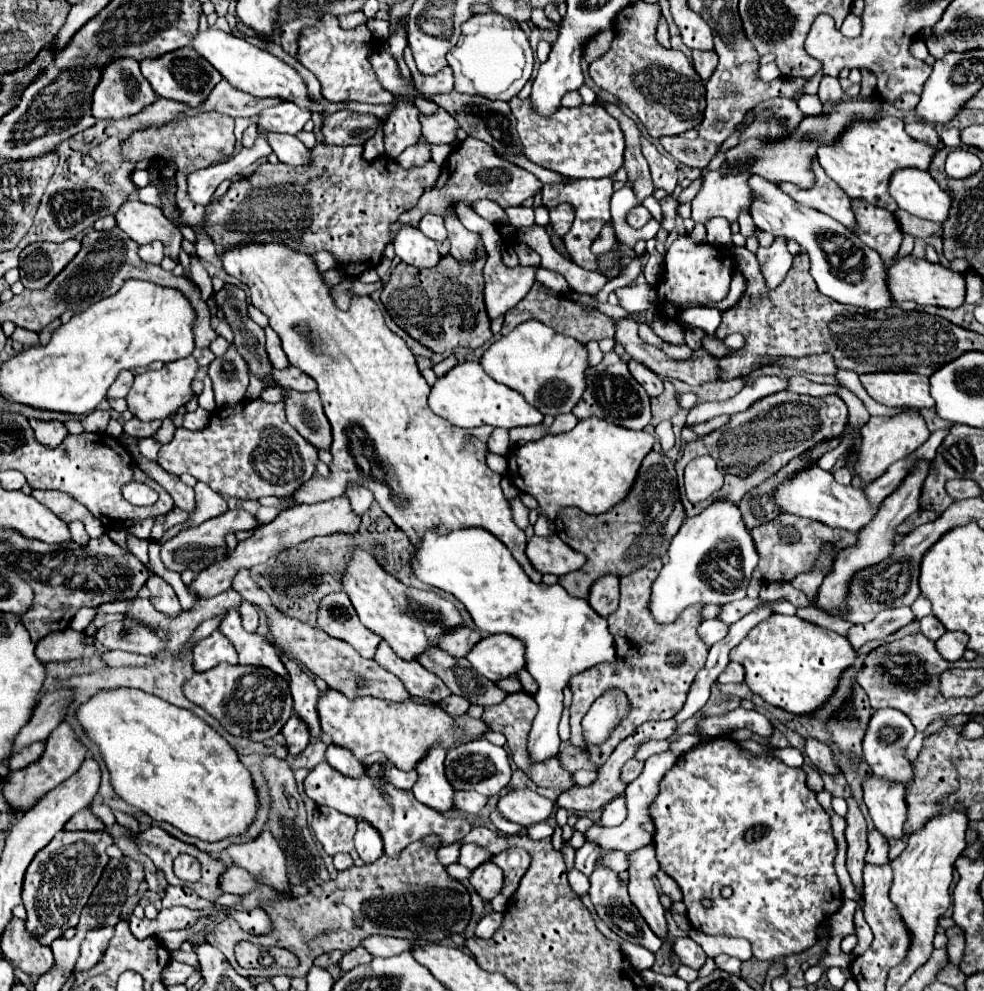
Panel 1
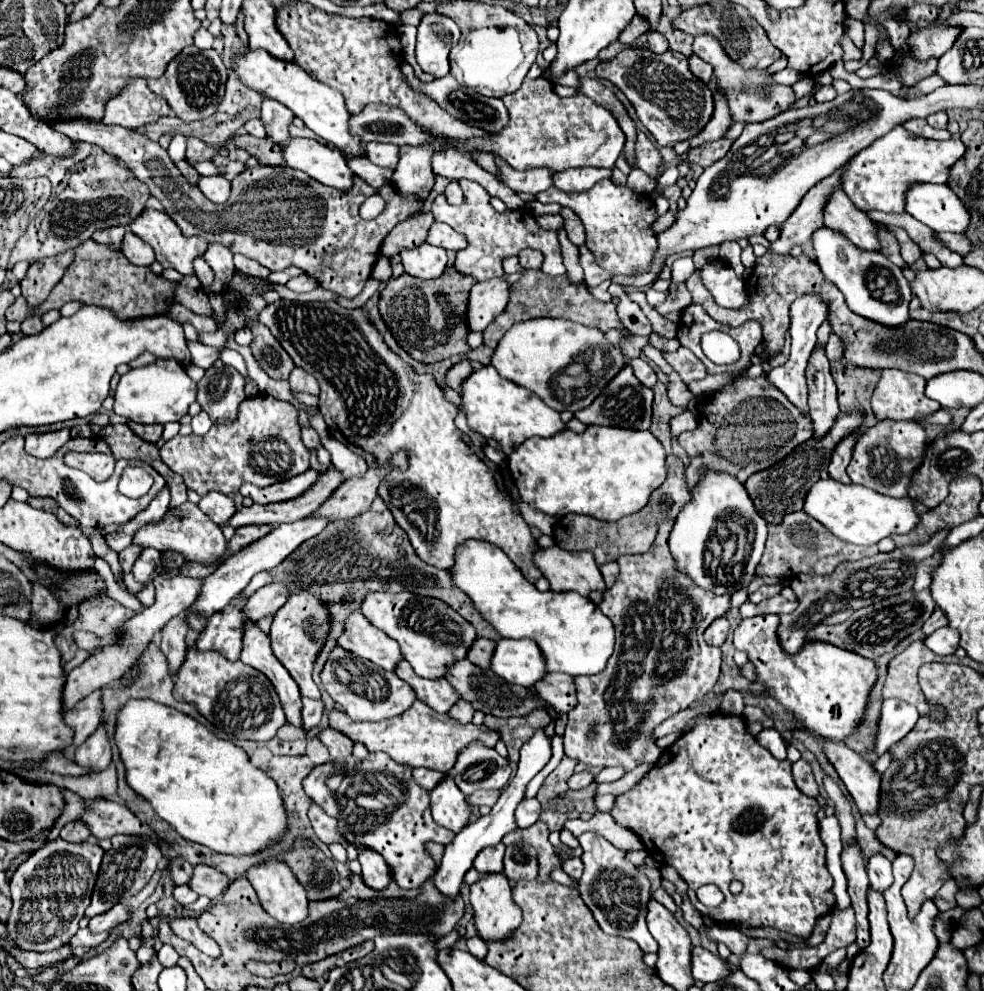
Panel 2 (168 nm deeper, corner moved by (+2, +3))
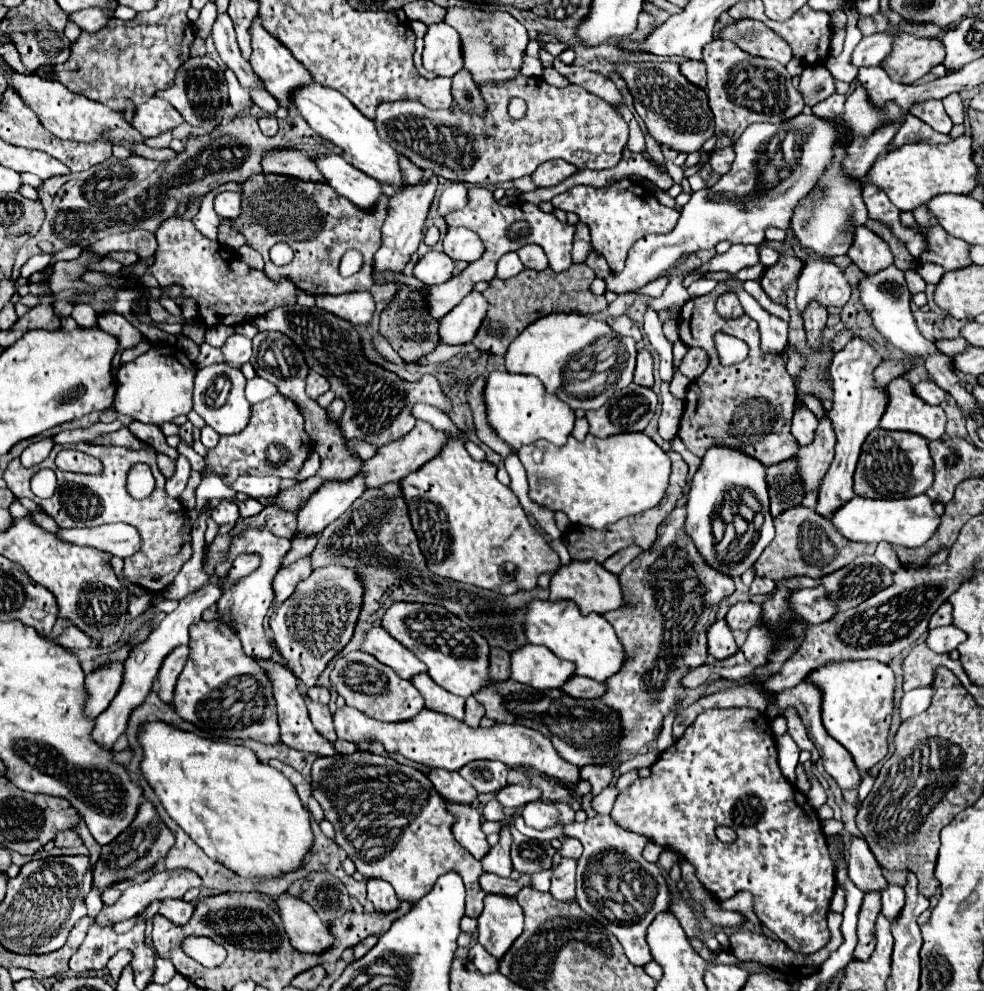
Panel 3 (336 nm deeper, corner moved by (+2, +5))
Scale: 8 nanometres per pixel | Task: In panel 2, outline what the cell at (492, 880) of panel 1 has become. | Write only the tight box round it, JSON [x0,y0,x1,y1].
[470,874,522,942]

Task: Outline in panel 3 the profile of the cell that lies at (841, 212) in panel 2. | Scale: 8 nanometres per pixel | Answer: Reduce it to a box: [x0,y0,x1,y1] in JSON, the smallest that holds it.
[848,226,892,272]

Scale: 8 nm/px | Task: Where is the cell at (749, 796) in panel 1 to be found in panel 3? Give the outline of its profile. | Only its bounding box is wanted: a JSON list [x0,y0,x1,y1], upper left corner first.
[610,708,836,954]

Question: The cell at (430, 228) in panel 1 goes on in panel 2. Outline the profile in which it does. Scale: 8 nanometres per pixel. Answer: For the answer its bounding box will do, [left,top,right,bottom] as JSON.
[426,222,468,252]

